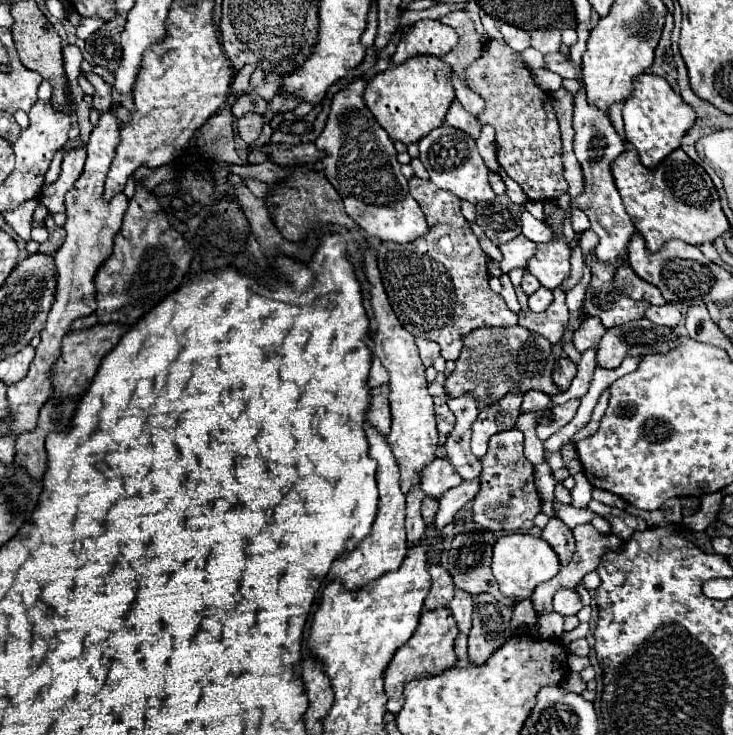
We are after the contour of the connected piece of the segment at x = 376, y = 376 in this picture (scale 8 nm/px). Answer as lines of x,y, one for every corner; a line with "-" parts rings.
374,355
372,369
370,369
370,375
368,375
368,385
378,387
378,385
386,385
386,383
388,383
388,371
382,367
380,359

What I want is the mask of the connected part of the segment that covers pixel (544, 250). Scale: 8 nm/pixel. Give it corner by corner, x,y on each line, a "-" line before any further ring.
570,215
562,219
562,237
540,243
536,247
536,255
528,261
526,269
548,289
560,287
570,277
570,245
568,241
574,237

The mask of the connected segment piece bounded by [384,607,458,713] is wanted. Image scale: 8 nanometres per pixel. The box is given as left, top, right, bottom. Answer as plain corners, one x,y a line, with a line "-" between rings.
438,607
434,611
428,611
424,609
422,615
420,615
420,623
418,623
418,629
414,631
414,635
394,653
392,661
388,663
386,671
384,671
384,691
388,695
388,703
386,703
386,709
392,711
392,713
398,713
402,703
404,703
404,697
402,697
402,691
404,691
404,685
416,677
422,677
424,673
442,673
444,669
456,665
456,657
454,657
454,639
458,635
458,627
456,627
456,621
450,613
448,607

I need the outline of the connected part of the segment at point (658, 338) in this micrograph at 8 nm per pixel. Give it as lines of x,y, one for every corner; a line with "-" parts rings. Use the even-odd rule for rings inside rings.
648,319
630,321
606,331
596,347
596,361
600,367
614,369
630,355
670,353
676,347
676,339
678,335
670,327
656,325

